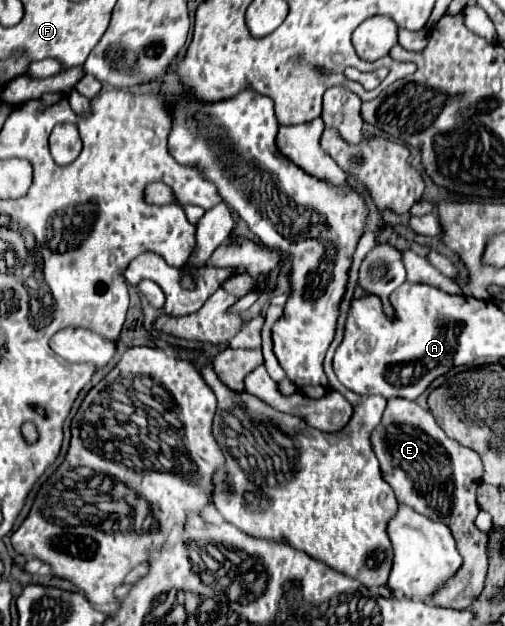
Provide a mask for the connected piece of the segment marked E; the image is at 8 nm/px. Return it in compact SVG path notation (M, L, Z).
M390 398L388 400L384 418L382 418L380 426L372 432L372 446L374 446L374 452L380 460L384 480L394 488L396 498L402 504L408 504L410 508L414 508L416 512L430 516L430 518L438 518L440 522L444 522L452 530L452 534L456 538L456 546L464 558L464 564L458 570L458 574L452 576L452 580L448 580L448 584L434 594L434 602L444 608L456 608L456 610L470 608L472 602L482 594L486 572L488 572L488 534L480 532L474 524L474 520L480 512L478 502L476 502L476 488L482 482L480 456L474 450L458 444L456 440L450 440L444 434L444 430L436 424L430 410L420 408L416 402L410 402L404 398Z

